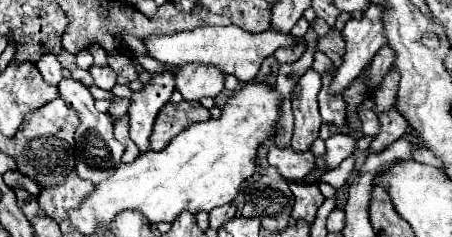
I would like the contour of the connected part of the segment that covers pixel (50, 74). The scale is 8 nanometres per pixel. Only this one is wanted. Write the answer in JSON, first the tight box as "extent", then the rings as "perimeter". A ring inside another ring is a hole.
{"extent":[36,55,62,85],"perimeter":[[[44,55],[38,63],[36,63],[38,71],[42,73],[42,77],[50,83],[50,85],[58,85],[62,79],[62,65],[56,59],[56,55]]]}

